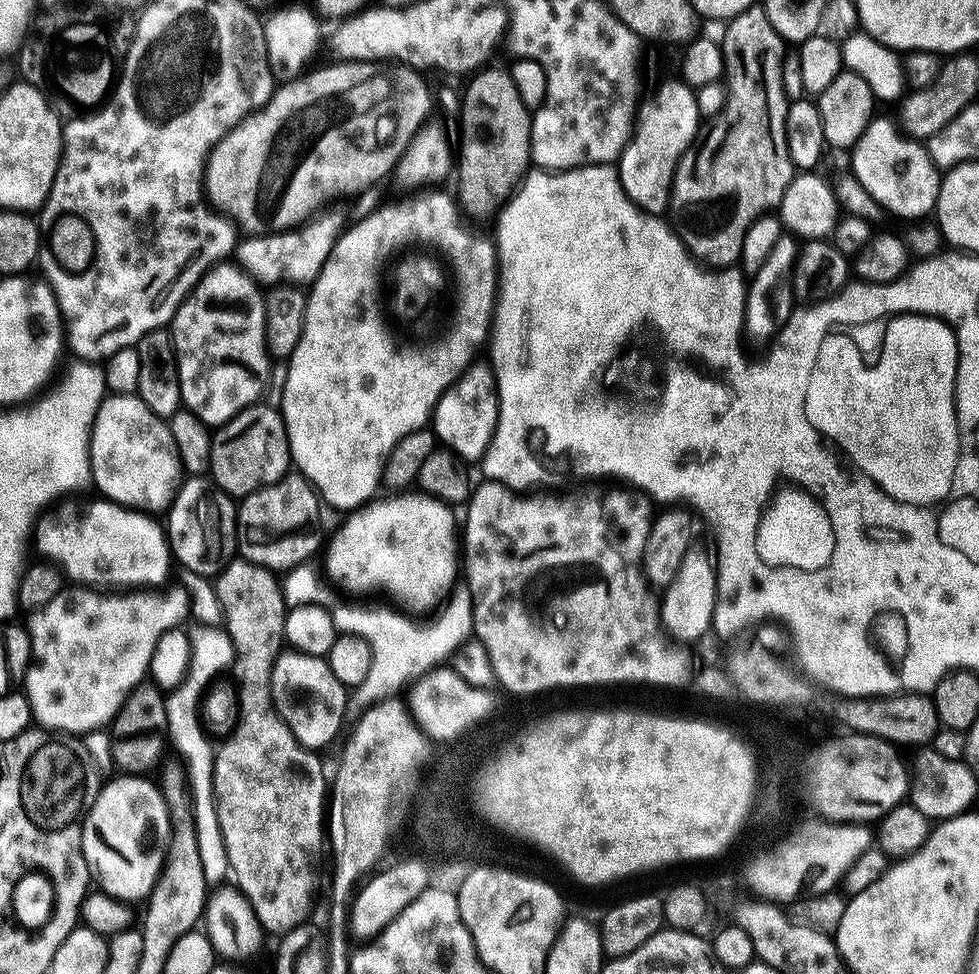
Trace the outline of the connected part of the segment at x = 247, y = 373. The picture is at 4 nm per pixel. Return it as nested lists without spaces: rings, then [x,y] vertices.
[[[221,262],[208,269],[180,309],[170,321],[172,344],[176,348],[176,361],[180,375],[180,398],[183,407],[193,412],[203,424],[219,426],[233,420],[244,408],[257,403],[268,380],[268,347],[264,344],[264,297],[261,285],[243,268],[232,262]]]

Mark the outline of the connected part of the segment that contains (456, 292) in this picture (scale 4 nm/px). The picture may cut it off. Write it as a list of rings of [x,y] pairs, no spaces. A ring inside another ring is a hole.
[[[428,190],[425,196],[401,199],[393,204],[384,204],[375,209],[380,216],[380,240],[376,240],[376,264],[366,262],[362,266],[338,266],[327,262],[316,275],[310,285],[306,299],[308,306],[304,315],[302,338],[298,338],[298,346],[294,346],[292,355],[286,361],[288,373],[284,376],[284,393],[280,396],[279,411],[284,418],[288,431],[288,441],[292,451],[292,464],[299,475],[306,477],[316,489],[321,501],[332,508],[348,508],[355,510],[371,501],[377,495],[384,474],[384,459],[406,438],[406,434],[414,434],[431,421],[433,412],[441,394],[451,387],[463,375],[465,369],[476,358],[476,350],[480,343],[487,341],[490,336],[493,316],[456,316],[456,308],[460,308],[460,268],[456,268],[456,260],[452,256],[480,256],[480,252],[496,252],[495,243],[488,240],[475,240],[466,229],[460,225],[461,209],[457,201],[452,200],[440,190]],[[404,208],[412,208],[408,216],[400,216]],[[384,216],[400,216],[400,220],[384,220]]]

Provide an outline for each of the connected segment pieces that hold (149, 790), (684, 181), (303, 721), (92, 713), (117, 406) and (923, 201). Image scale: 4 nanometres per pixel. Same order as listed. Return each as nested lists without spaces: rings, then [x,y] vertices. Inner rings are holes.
[[[120,774],[117,777],[117,780],[112,780],[109,784],[107,781],[101,787],[94,806],[83,817],[84,833],[80,848],[84,851],[84,857],[91,868],[91,875],[99,891],[116,900],[133,902],[132,900],[141,899],[140,901],[143,901],[151,896],[156,879],[160,876],[160,869],[164,867],[172,822],[163,791],[157,785],[155,788],[148,778],[140,774]]]
[[[753,6],[747,8],[742,14],[738,14],[732,20],[727,21],[724,32],[724,40],[722,39],[722,47],[724,49],[724,76],[726,77],[726,87],[728,97],[726,98],[726,106],[722,109],[719,116],[711,121],[712,129],[708,133],[703,133],[702,139],[699,141],[698,147],[695,149],[696,161],[691,160],[691,155],[685,154],[680,160],[679,166],[676,167],[676,177],[672,180],[672,199],[670,201],[671,215],[676,215],[675,227],[678,229],[680,241],[683,242],[685,248],[692,253],[693,257],[701,265],[707,266],[712,270],[719,270],[735,265],[742,254],[742,242],[746,239],[746,230],[750,230],[750,226],[758,217],[771,213],[773,210],[779,209],[782,194],[786,194],[786,186],[790,186],[794,175],[792,160],[790,158],[790,150],[786,146],[786,114],[788,113],[789,99],[784,95],[784,87],[782,86],[782,64],[784,63],[784,53],[786,51],[786,41],[778,34],[778,30],[774,30],[774,26],[770,26],[770,18],[765,14],[763,7]]]
[[[284,650],[272,668],[272,701],[276,703],[276,712],[304,748],[321,750],[339,734],[340,727],[346,724],[349,695],[349,689],[334,678],[327,659],[319,656]]]
[[[84,586],[70,588],[50,598],[46,606],[35,609],[26,621],[28,636],[32,639],[33,661],[26,669],[22,688],[32,708],[33,721],[39,727],[60,734],[84,734],[80,732],[111,725],[125,698],[149,675],[152,655],[162,634],[179,629],[183,625],[180,623],[189,619],[190,601],[183,586],[164,593],[136,590],[133,596],[99,596],[96,593],[99,591]]]
[[[105,395],[104,401],[96,415],[92,427],[92,484],[97,488],[101,497],[107,498],[114,504],[122,504],[126,508],[135,508],[149,514],[163,513],[172,507],[176,501],[176,493],[185,479],[186,473],[178,446],[174,442],[171,430],[168,429],[168,420],[154,414],[146,402],[140,400],[139,395],[114,396]]]
[[[873,118],[868,123],[862,138],[858,138],[855,148],[851,149],[850,172],[866,190],[866,194],[880,203],[885,213],[892,215],[893,212],[896,216],[905,216],[906,219],[915,221],[927,217],[924,215],[927,212],[929,215],[935,209],[942,172],[919,139],[905,134],[893,124],[880,118]]]

